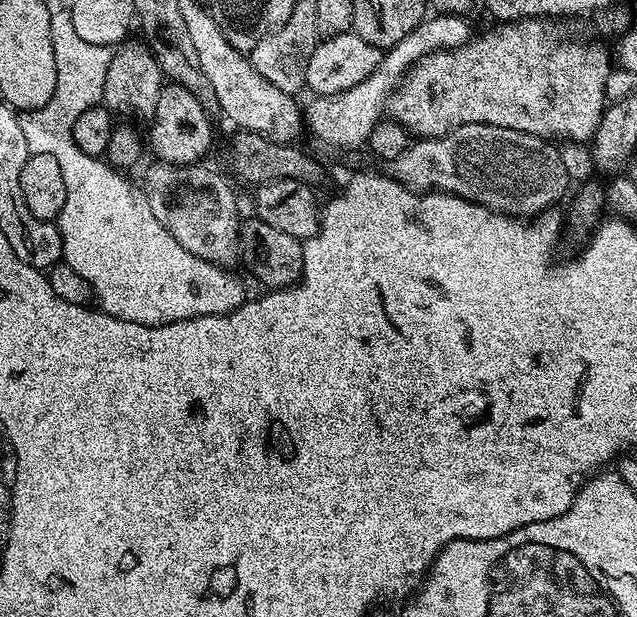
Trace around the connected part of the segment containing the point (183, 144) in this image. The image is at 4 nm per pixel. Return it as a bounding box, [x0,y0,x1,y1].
[147,82,213,164]

